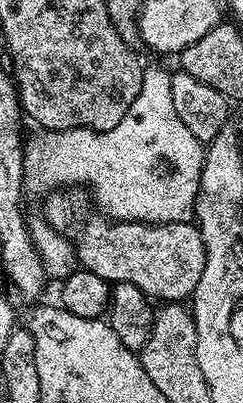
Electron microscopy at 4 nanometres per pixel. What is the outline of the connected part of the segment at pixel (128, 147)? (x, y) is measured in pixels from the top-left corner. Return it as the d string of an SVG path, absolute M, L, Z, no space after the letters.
M146 66L143 70L143 85L139 89L139 97L135 97L135 101L131 101L131 109L127 109L127 113L123 117L123 121L119 121L119 125L115 125L111 129L107 129L106 131L92 131L89 127L76 127L75 129L63 129L62 131L47 131L42 130L40 133L41 135L37 135L34 137L33 140L28 140L27 143L27 150L24 152L25 156L25 170L31 176L31 183L33 181L34 185L37 187L49 187L47 189L69 189L72 188L74 185L81 185L77 183L86 183L87 186L93 190L93 199L92 202L96 204L98 203L100 214L108 217L110 220L113 221L120 221L122 223L188 223L190 220L194 218L195 215L195 208L197 205L197 190L201 188L201 170L203 169L203 165L205 164L205 147L203 144L198 141L196 137L190 131L187 130L187 125L183 125L183 121L179 121L179 113L175 113L175 104L173 102L173 98L171 97L171 81L173 80L172 74L167 70L164 71L161 67L149 67Z

